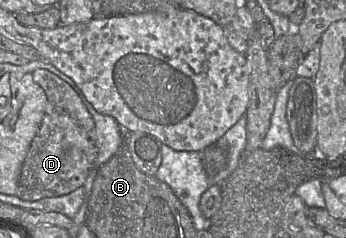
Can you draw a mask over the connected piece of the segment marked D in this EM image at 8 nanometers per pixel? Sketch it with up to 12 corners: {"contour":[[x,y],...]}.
{"contour":[[32,76],[47,104],[18,181],[25,201],[83,186],[99,152],[76,91]]}

